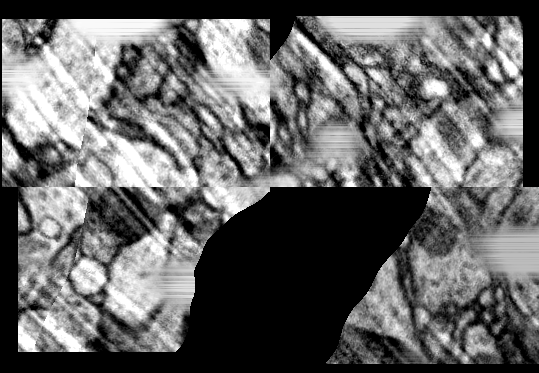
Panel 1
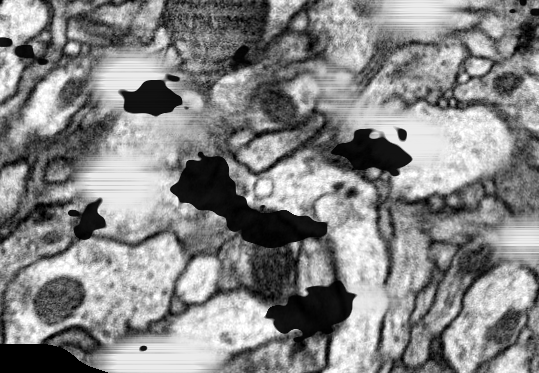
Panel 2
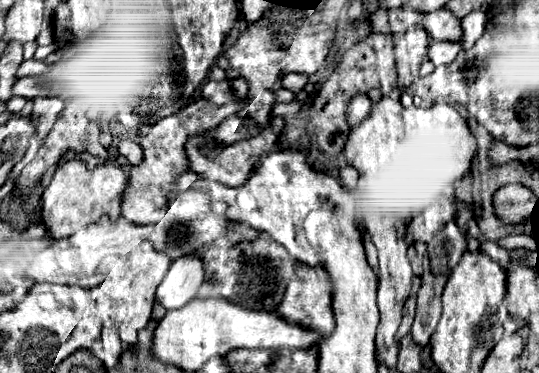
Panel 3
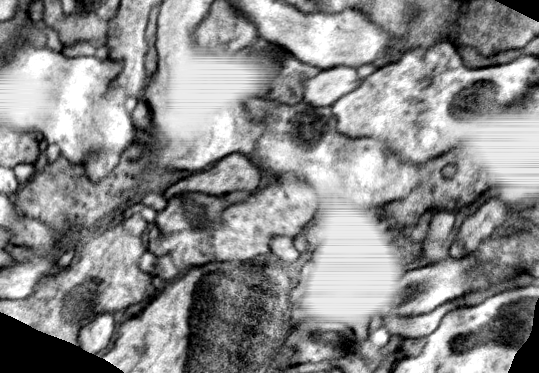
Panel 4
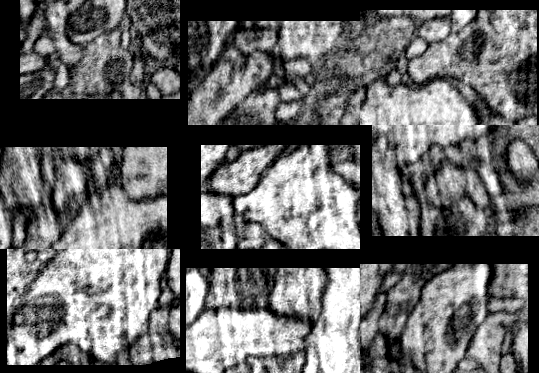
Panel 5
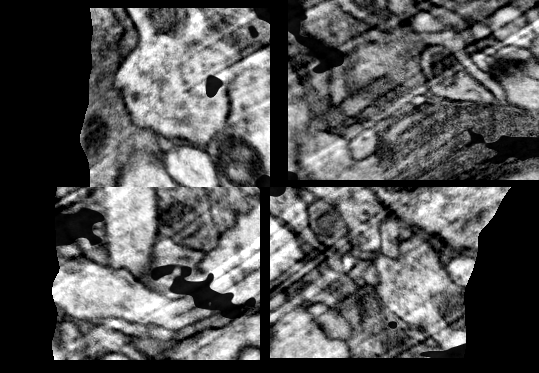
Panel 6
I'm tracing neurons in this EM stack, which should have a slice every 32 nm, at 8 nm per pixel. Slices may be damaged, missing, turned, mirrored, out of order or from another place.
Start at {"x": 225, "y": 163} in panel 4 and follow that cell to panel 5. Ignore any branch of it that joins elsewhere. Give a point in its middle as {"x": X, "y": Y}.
{"x": 236, "y": 178}

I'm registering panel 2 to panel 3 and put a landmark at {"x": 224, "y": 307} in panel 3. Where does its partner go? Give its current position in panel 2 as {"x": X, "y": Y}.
{"x": 249, "y": 298}

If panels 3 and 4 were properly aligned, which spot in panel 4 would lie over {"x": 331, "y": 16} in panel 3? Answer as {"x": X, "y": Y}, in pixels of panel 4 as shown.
{"x": 83, "y": 266}

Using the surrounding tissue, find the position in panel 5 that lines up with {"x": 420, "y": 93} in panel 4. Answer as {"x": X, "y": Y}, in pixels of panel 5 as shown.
{"x": 97, "y": 301}

